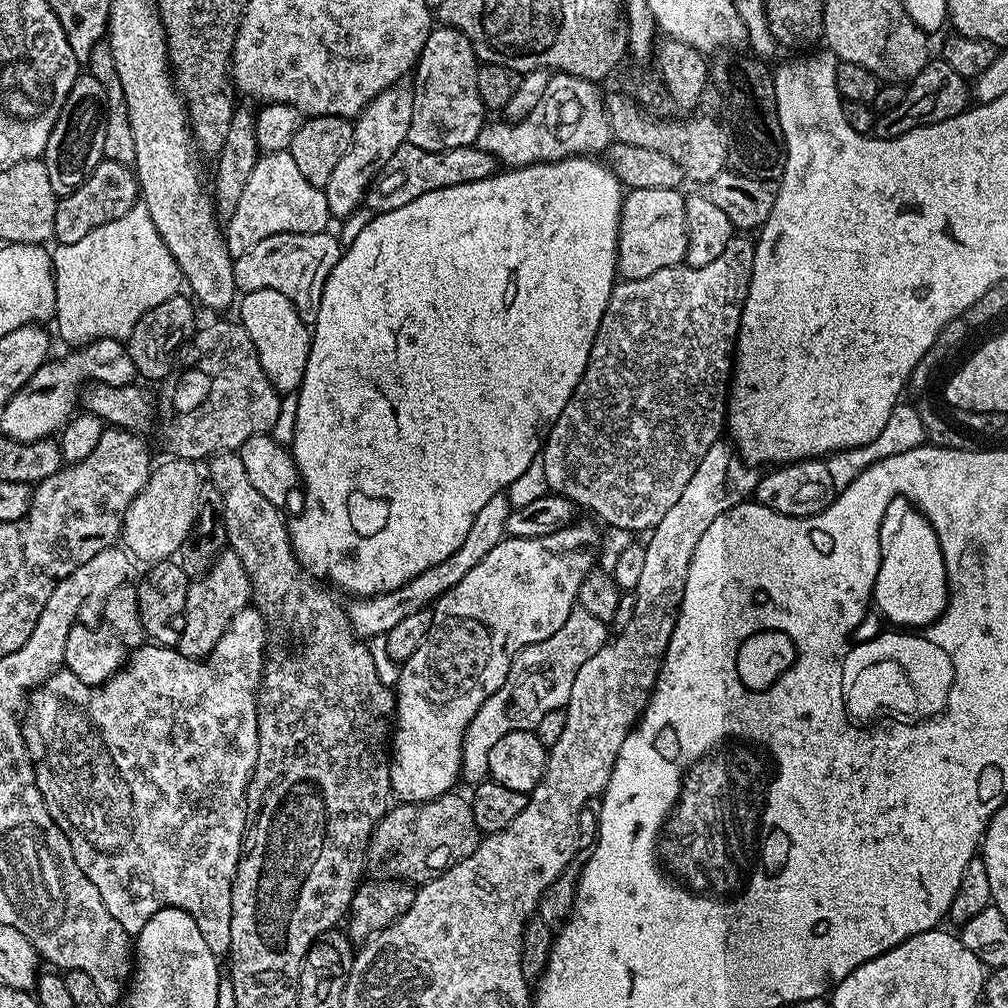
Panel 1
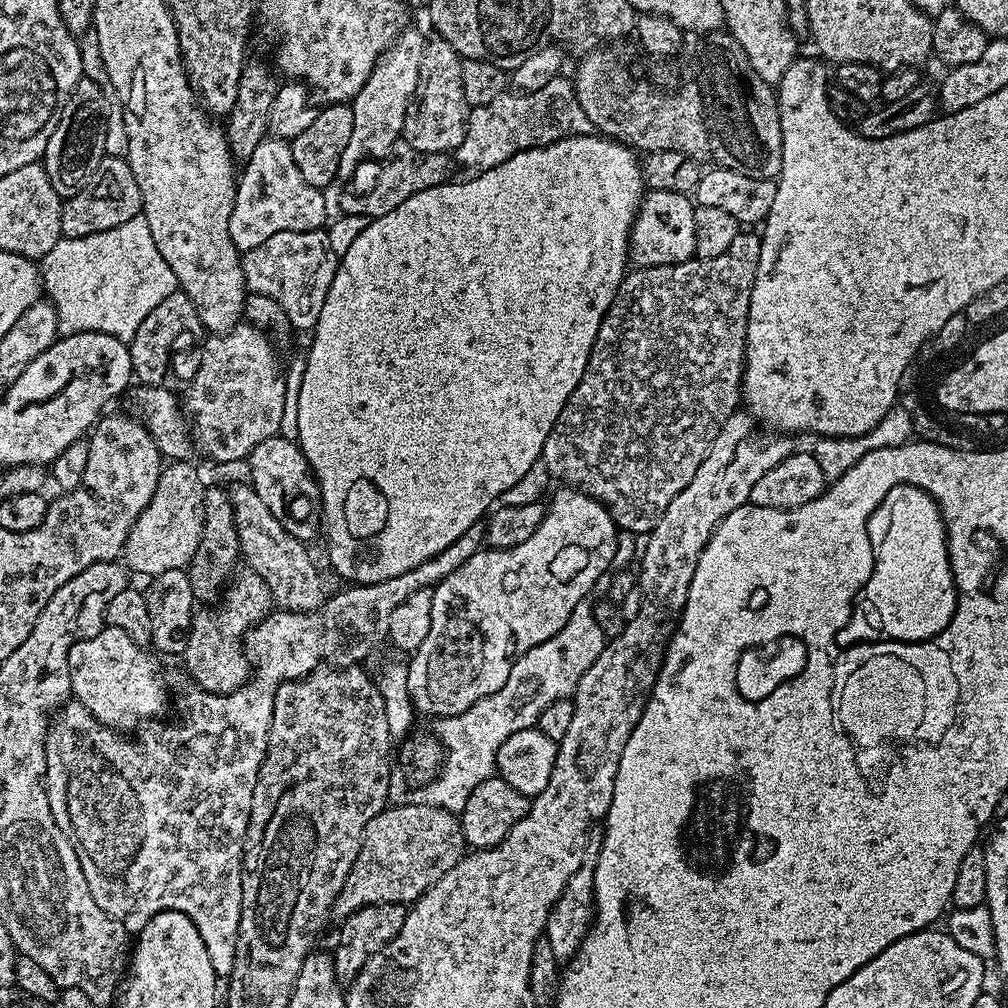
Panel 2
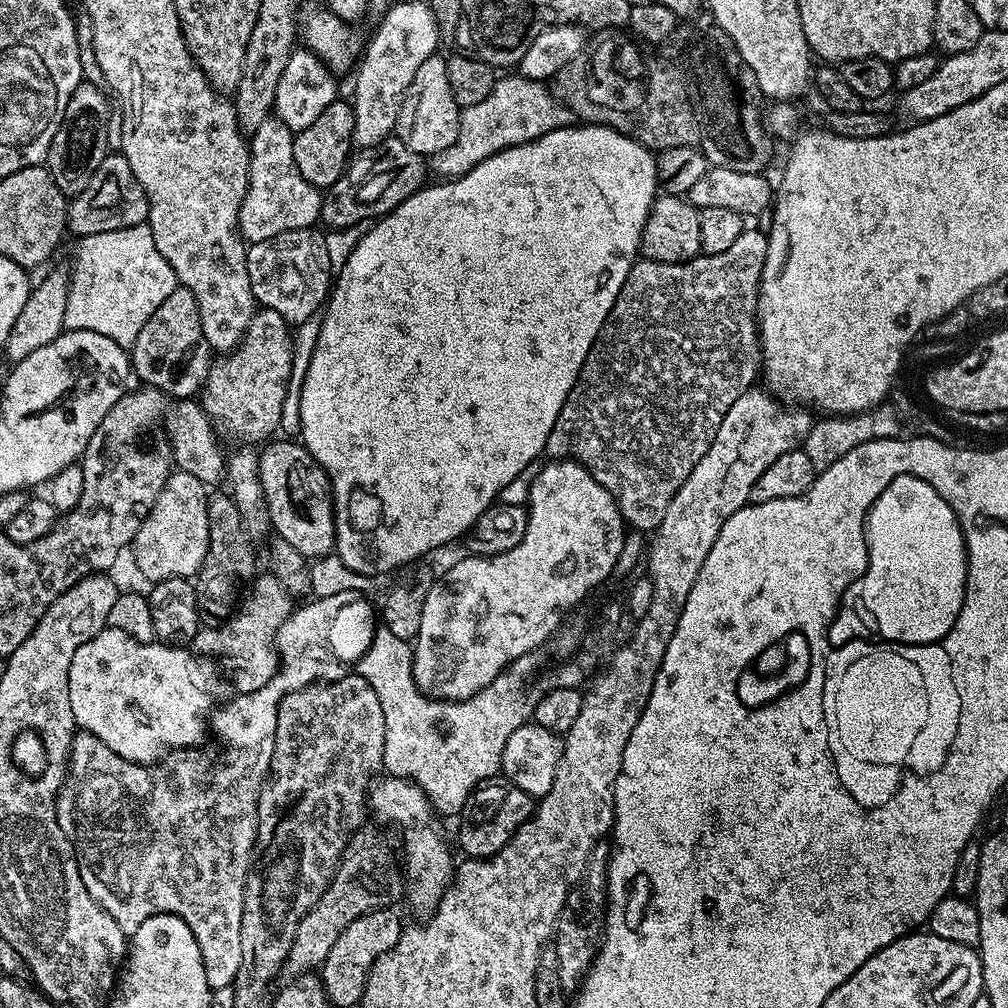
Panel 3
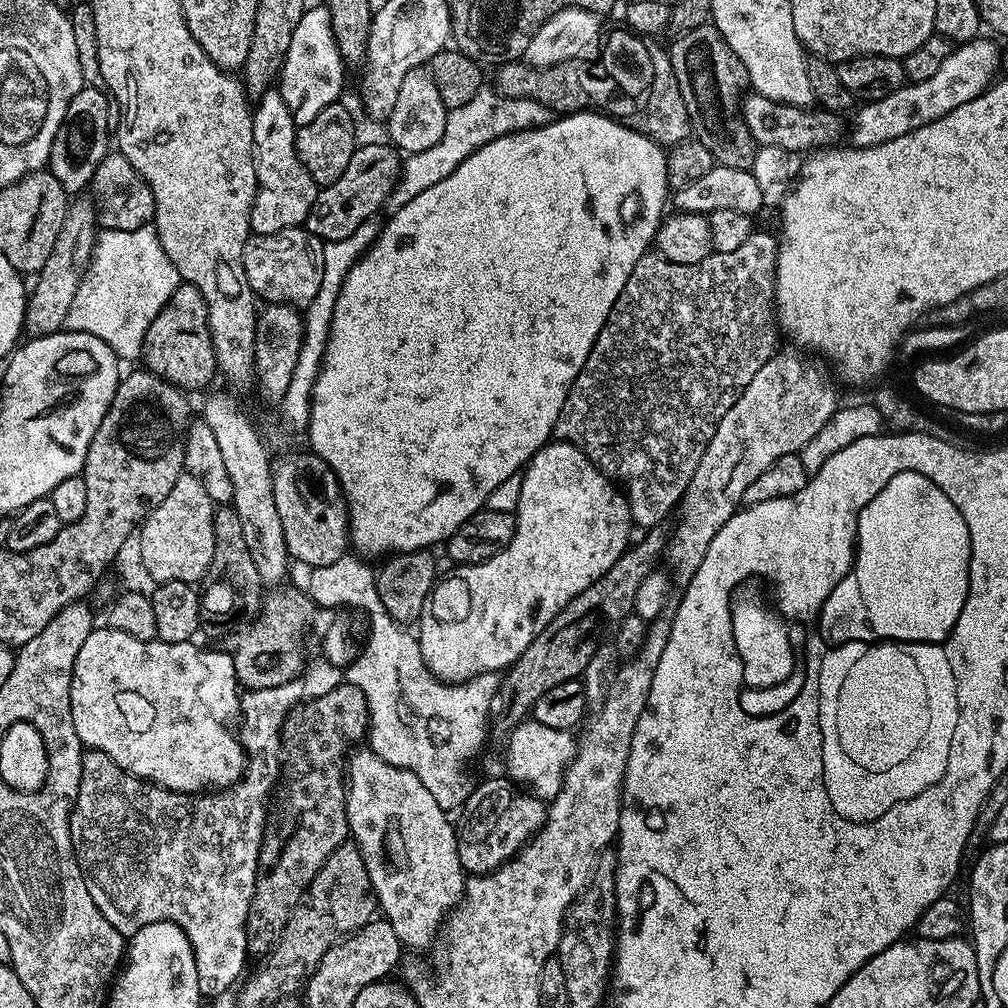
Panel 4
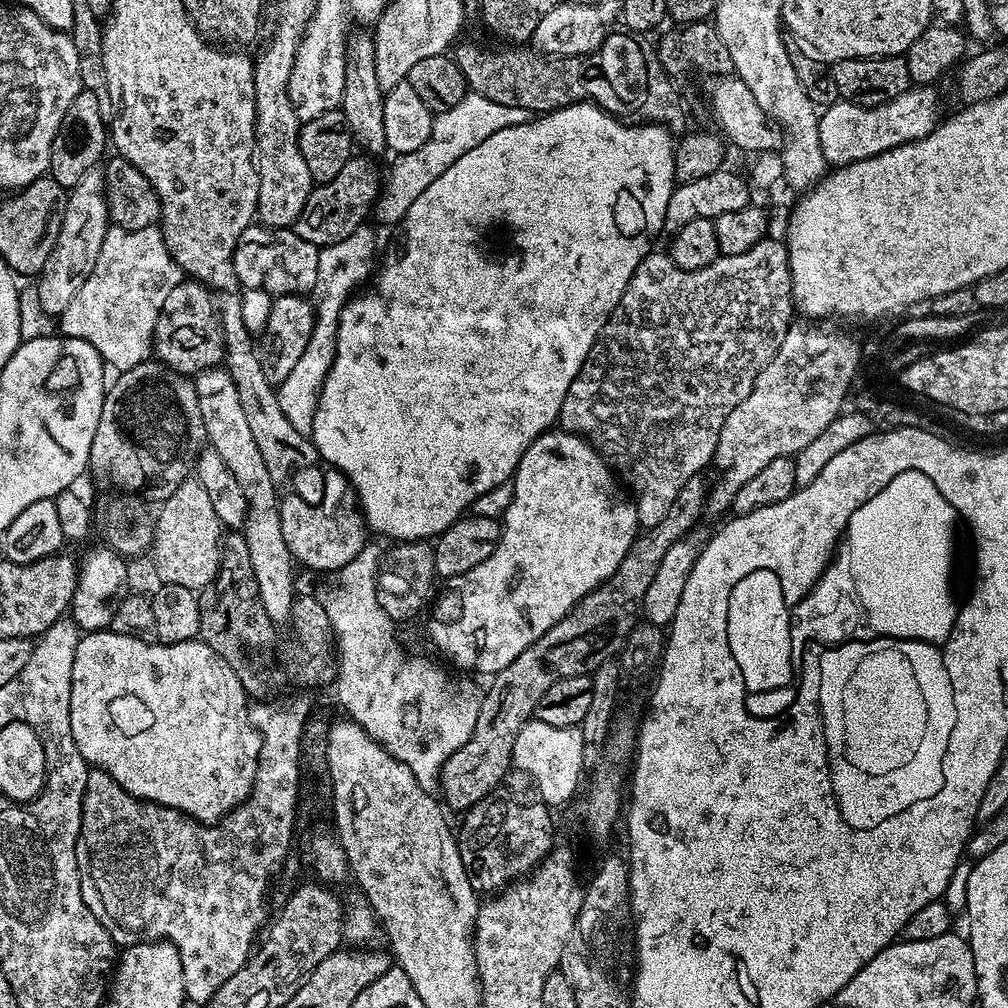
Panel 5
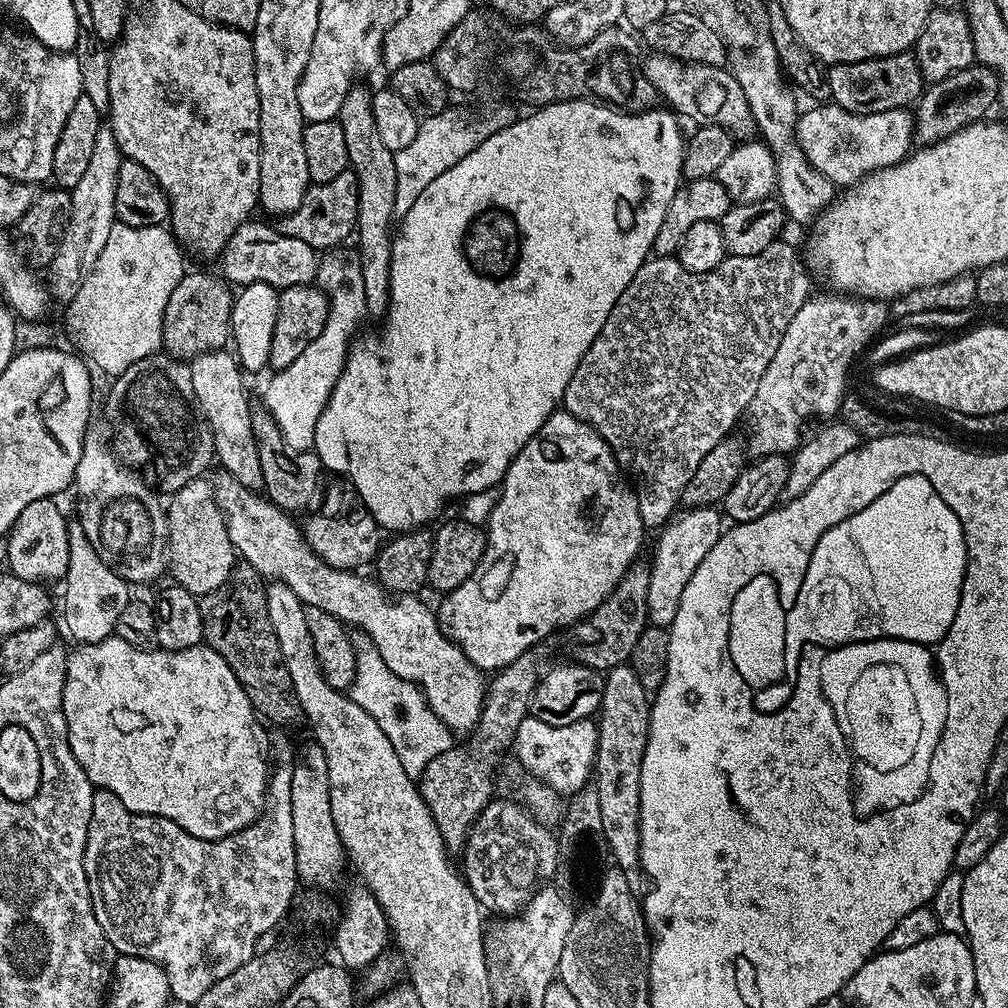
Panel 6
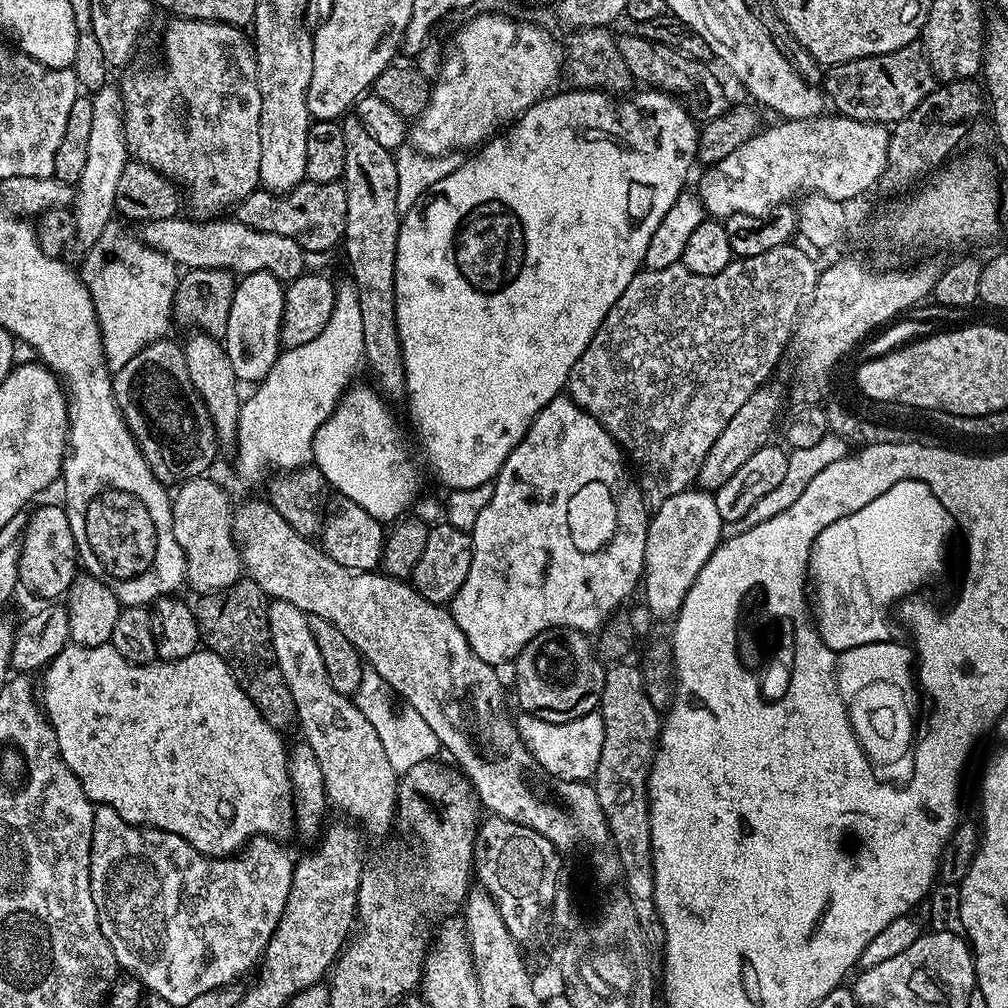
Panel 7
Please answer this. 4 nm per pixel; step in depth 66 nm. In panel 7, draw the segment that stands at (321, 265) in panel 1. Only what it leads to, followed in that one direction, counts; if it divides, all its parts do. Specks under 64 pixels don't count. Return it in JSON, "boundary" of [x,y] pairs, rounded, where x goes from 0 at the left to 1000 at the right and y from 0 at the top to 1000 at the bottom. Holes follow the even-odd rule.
{"boundary":[[[212,216],[207,220],[191,220],[189,217],[149,218],[142,223],[141,237],[144,242],[160,250],[180,267],[222,266],[235,275],[264,269],[279,280],[294,278],[303,273],[304,251],[292,236],[280,236],[280,232],[264,232],[252,228],[233,216]]]}

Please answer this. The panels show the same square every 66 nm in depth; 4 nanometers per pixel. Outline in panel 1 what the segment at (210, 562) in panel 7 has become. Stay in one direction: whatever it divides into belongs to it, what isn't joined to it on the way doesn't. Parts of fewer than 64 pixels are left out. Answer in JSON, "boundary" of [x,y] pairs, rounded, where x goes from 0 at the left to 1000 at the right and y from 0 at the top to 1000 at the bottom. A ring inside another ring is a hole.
{"boundary":[[[167,454],[164,460],[156,459],[147,471],[145,482],[129,498],[123,511],[121,540],[136,557],[169,556],[187,539],[193,523],[198,499],[196,490],[200,468],[188,456]]]}

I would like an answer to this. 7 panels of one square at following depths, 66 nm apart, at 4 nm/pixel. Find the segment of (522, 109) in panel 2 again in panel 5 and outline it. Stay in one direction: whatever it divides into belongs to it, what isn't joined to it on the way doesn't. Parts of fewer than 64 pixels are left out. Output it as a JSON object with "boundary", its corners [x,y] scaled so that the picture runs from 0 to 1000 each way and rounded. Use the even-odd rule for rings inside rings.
{"boundary":[[[465,90],[446,109],[432,112],[427,137],[423,141],[419,141],[419,145],[415,145],[415,149],[400,151],[390,158],[391,161],[387,171],[385,175],[383,173],[378,191],[370,205],[370,215],[372,216],[373,214],[374,218],[379,222],[396,223],[403,212],[403,208],[407,208],[407,204],[411,204],[415,192],[419,192],[419,188],[423,188],[423,185],[427,185],[427,181],[431,181],[431,177],[435,177],[435,173],[442,173],[442,169],[446,165],[450,165],[450,161],[454,161],[454,157],[458,157],[458,153],[462,153],[462,149],[470,149],[470,145],[474,145],[474,141],[482,141],[482,137],[486,137],[486,133],[494,133],[494,129],[502,129],[506,125],[523,123],[525,118],[526,113],[514,105],[498,105],[498,101],[486,101],[486,97],[476,95],[470,90]]]}

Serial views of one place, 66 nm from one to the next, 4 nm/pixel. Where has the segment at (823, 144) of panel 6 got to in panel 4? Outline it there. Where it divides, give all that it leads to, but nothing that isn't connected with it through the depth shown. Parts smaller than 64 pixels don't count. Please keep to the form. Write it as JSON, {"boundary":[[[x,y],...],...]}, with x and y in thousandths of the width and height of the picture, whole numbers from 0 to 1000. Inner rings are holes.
{"boundary":[[[976,39],[959,40],[958,43],[945,47],[942,58],[938,58],[938,62],[935,62],[935,65],[931,65],[931,70],[924,77],[919,77],[919,81],[910,83],[898,81],[891,89],[887,89],[887,93],[879,93],[879,97],[854,102],[853,108],[851,108],[852,106],[848,108],[849,116],[843,119],[844,142],[848,146],[858,147],[859,145],[871,145],[875,141],[883,141],[883,137],[895,137],[899,133],[911,129],[911,125],[919,125],[923,121],[942,113],[942,109],[950,109],[950,105],[958,105],[958,101],[973,95],[989,78],[994,67],[993,45]]]}

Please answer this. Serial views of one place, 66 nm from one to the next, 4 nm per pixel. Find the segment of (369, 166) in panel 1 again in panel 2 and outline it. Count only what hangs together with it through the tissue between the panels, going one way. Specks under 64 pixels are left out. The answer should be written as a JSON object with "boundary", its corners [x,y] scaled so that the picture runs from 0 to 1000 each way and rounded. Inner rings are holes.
{"boundary":[[[398,32],[392,44],[381,53],[367,77],[363,77],[359,89],[355,89],[355,93],[347,101],[351,113],[351,129],[347,133],[343,150],[339,152],[338,176],[349,175],[353,166],[361,159],[377,159],[384,155],[398,138],[405,102],[415,85],[415,69],[419,65],[422,43],[423,36],[417,32]]]}

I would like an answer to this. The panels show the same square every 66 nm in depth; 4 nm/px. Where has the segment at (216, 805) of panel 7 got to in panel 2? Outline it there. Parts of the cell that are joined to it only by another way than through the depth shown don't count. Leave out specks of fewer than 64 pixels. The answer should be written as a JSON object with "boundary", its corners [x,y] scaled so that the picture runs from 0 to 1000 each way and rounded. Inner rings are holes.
{"boundary":[[[105,621],[97,629],[93,629],[93,633],[78,635],[69,641],[67,664],[71,678],[70,689],[74,697],[81,699],[98,718],[104,718],[112,724],[118,723],[118,718],[129,717],[131,710],[155,710],[162,704],[167,687],[162,683],[159,659],[154,653],[156,654],[147,643],[138,643],[133,637],[129,637],[122,625]]]}

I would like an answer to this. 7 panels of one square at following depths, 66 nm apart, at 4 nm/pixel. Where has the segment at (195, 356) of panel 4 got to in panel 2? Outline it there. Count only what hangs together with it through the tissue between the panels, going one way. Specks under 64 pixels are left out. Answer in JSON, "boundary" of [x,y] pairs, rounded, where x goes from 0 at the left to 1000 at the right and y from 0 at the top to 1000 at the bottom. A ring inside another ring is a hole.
{"boundary":[[[171,290],[169,296],[161,296],[161,300],[157,300],[157,304],[153,304],[153,308],[145,312],[141,323],[137,323],[137,331],[126,338],[132,374],[139,381],[160,384],[166,378],[163,376],[167,373],[171,356],[178,349],[185,348],[189,341],[197,342],[202,332],[202,324],[196,315],[196,308],[192,308],[192,300],[188,300],[184,290]]]}

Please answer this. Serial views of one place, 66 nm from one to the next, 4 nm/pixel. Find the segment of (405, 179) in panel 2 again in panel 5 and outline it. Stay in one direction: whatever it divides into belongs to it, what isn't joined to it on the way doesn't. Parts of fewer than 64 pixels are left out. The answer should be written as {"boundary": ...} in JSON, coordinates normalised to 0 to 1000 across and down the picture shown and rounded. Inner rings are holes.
{"boundary":[[[350,153],[332,177],[311,186],[310,191],[304,196],[304,204],[300,204],[300,212],[296,212],[292,223],[296,236],[304,236],[304,240],[318,247],[324,242],[339,240],[366,217],[378,191],[379,175],[373,172],[372,165],[364,158],[368,159],[364,154]]]}

